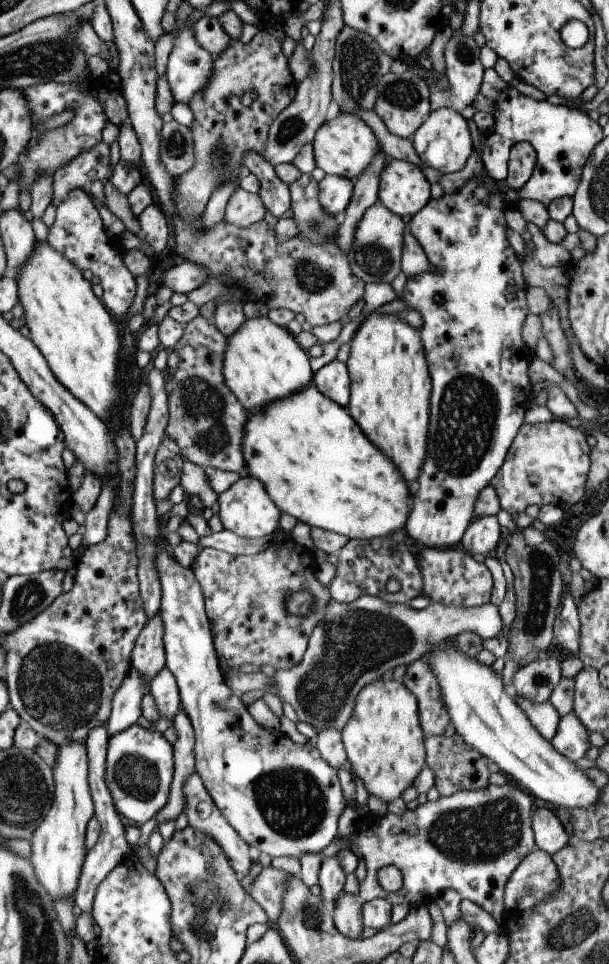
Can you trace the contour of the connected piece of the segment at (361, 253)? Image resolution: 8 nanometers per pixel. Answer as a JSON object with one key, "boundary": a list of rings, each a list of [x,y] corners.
{"boundary":[[[379,202],[363,212],[360,222],[355,226],[353,242],[349,246],[346,258],[353,275],[364,284],[381,282],[391,284],[400,272],[401,246],[403,246],[403,232],[406,219],[389,212]]]}

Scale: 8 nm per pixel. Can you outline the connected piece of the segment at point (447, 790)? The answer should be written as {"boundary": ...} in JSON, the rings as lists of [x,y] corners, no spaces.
{"boundary":[[[448,728],[439,736],[424,739],[425,766],[434,772],[434,787],[439,797],[448,797],[459,791],[478,791],[488,787],[488,758],[472,749],[454,730]]]}

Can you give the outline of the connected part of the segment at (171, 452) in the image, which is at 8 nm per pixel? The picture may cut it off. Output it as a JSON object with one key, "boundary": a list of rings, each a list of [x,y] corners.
{"boundary":[[[163,436],[153,460],[152,499],[154,504],[157,501],[167,500],[171,490],[180,484],[183,462],[175,442]]]}

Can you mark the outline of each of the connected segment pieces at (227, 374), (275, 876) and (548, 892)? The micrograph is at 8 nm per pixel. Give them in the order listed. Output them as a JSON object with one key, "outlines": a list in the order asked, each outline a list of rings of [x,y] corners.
{"outlines":[[[[255,317],[245,320],[229,338],[226,338],[225,350],[223,350],[223,382],[229,388],[231,394],[237,398],[237,402],[246,412],[259,412],[263,406],[289,398],[289,394],[295,394],[309,386],[313,372],[309,368],[309,358],[286,329],[271,323],[267,317]]],[[[271,866],[265,867],[254,878],[249,894],[251,898],[265,911],[268,925],[275,924],[282,909],[282,898],[286,891],[289,873]]],[[[537,848],[519,862],[504,886],[504,908],[509,917],[515,911],[532,909],[560,889],[560,878],[550,854]]]]}

